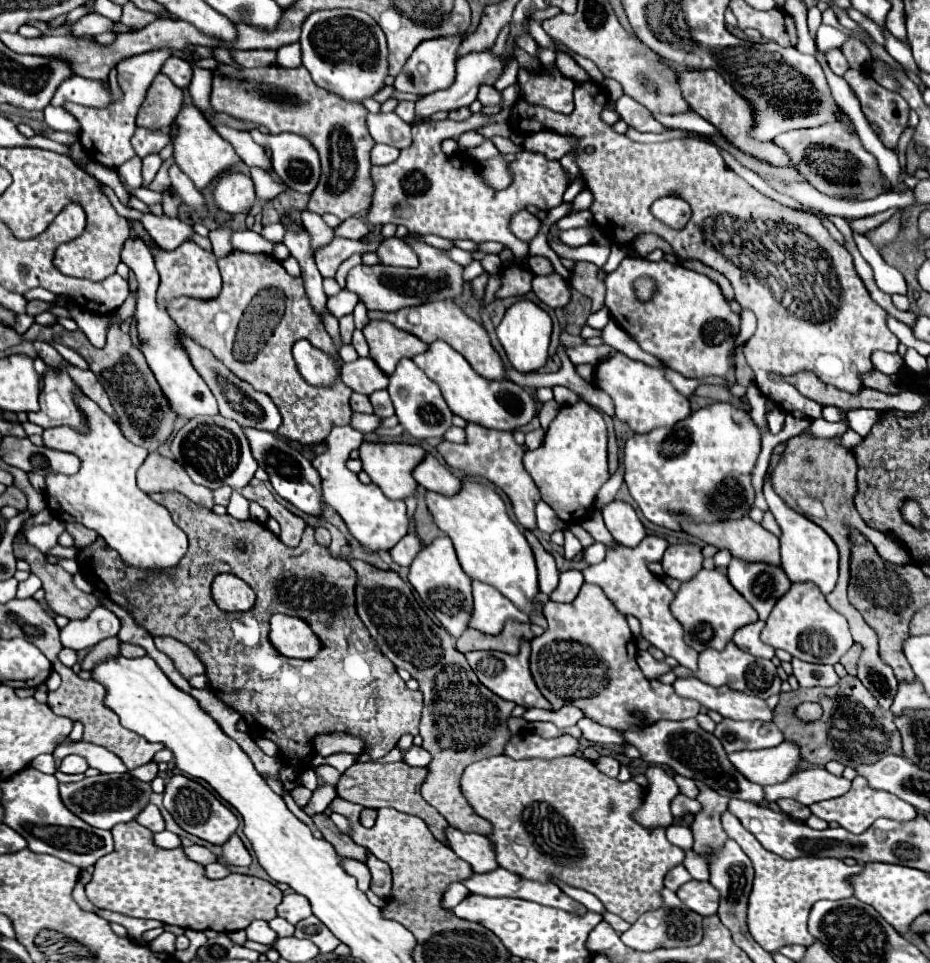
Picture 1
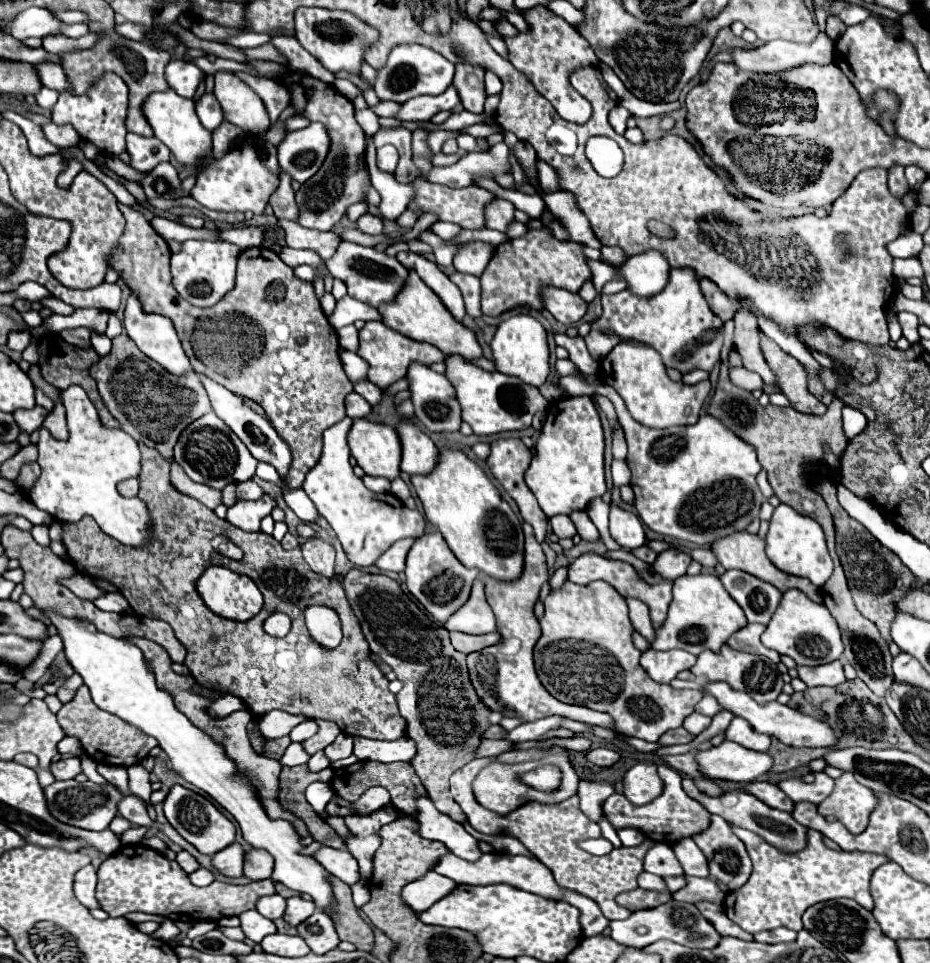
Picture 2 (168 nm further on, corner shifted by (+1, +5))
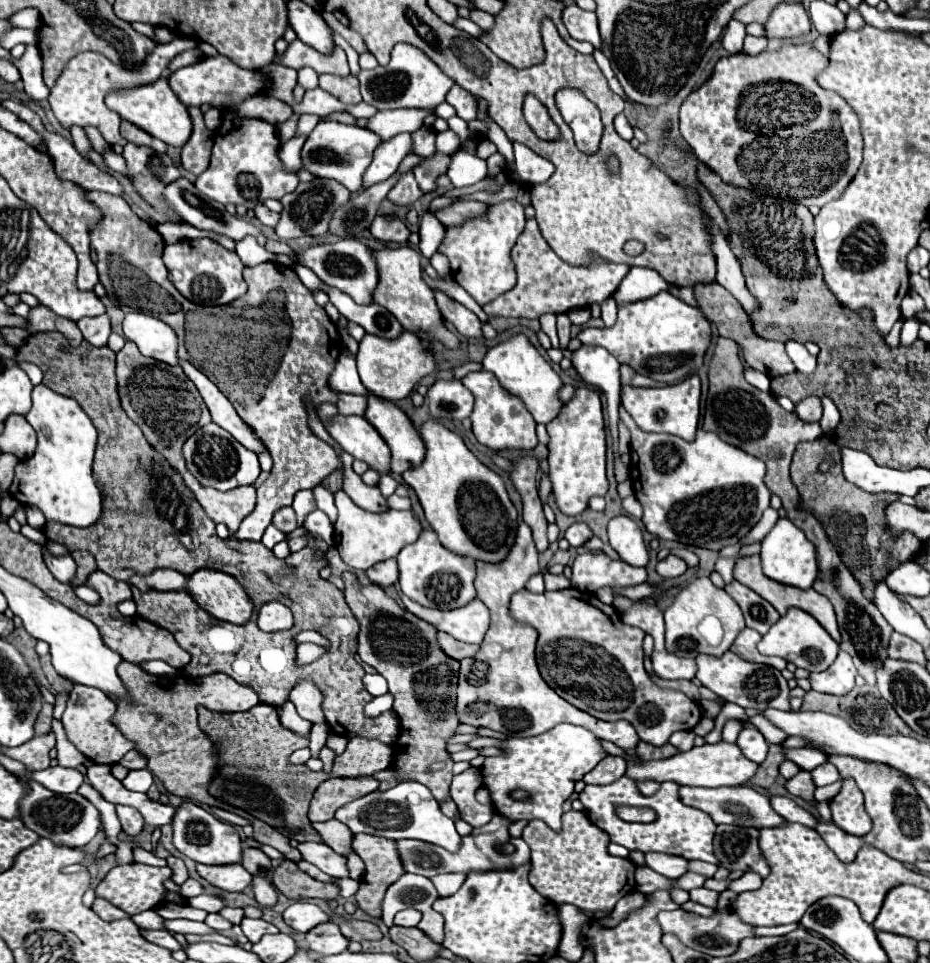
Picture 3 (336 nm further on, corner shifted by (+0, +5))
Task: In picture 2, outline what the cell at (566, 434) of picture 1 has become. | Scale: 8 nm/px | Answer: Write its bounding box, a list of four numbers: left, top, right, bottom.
[526,397,606,517]

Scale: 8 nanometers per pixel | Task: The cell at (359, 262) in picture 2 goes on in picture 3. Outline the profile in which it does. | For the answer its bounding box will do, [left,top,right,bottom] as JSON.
[291,237,379,305]

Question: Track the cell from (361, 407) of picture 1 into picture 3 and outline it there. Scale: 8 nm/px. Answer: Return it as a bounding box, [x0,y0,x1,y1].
[337,393,367,415]

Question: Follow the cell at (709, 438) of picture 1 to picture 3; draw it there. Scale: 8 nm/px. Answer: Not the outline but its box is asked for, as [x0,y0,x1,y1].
[619,405,771,551]

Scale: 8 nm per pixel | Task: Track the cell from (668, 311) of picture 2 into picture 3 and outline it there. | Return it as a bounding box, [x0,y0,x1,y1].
[579,291,711,383]

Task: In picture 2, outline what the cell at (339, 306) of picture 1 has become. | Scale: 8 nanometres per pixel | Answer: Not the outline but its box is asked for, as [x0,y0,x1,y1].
[330,295,382,329]

